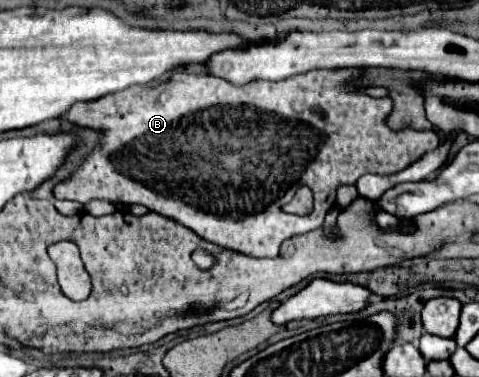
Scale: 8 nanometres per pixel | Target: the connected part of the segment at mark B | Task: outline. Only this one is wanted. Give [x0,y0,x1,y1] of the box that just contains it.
[55,69,439,257]

